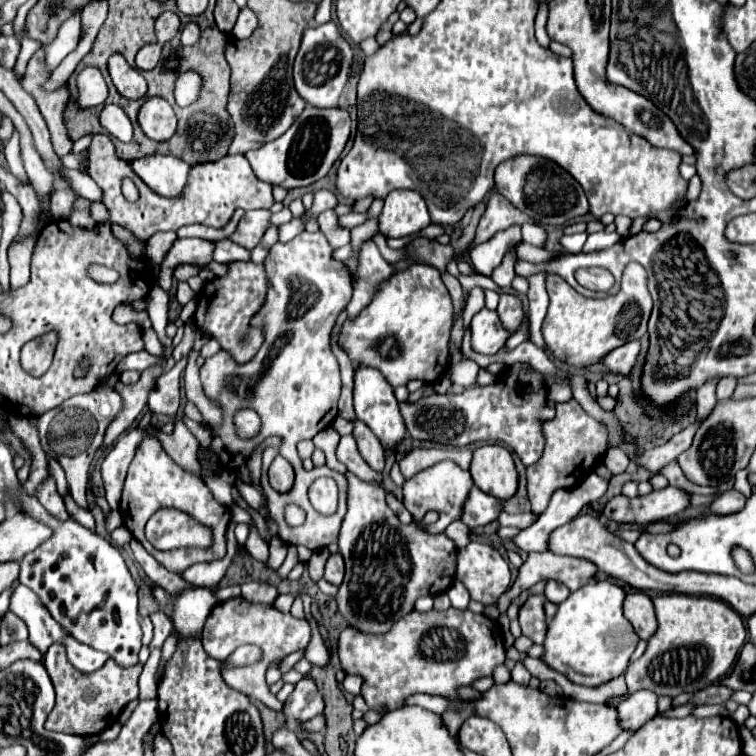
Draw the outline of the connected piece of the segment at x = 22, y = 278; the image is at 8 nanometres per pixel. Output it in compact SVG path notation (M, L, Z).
M38 233L32 235L32 239L20 239L8 249L8 261L10 261L10 287L22 287L30 279L30 257L32 249L36 245Z

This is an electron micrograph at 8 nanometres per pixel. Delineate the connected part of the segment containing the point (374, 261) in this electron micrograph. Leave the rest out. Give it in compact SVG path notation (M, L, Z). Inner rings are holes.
M364 241L360 247L360 263L354 273L354 295L348 303L348 317L356 317L372 299L378 285L394 273L392 265L380 255L374 241Z

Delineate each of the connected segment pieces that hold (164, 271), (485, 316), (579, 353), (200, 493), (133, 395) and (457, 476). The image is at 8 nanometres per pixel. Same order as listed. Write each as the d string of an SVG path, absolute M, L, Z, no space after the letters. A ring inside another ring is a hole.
M176 239L170 251L164 255L160 265L158 285L165 291L172 287L172 271L180 263L192 263L198 267L206 267L212 261L214 243L204 239Z
M484 307L472 319L470 343L472 343L472 349L480 355L496 355L504 347L510 335L514 335L514 331L508 331L502 327L496 311L488 311Z
M629 263L623 271L620 293L606 299L582 299L580 293L570 289L570 285L555 274L547 276L546 289L550 295L550 307L542 323L542 335L552 355L570 367L586 369L596 365L610 353L610 349L646 335L652 299L646 287L646 271L635 269L633 263Z
M144 439L138 449L136 449L136 455L130 463L130 469L128 469L128 475L126 475L126 481L124 481L124 489L122 489L122 499L120 499L120 515L122 515L122 521L124 525L128 527L128 531L132 533L134 539L138 539L144 549L152 555L158 563L162 563L168 571L174 571L174 573L180 573L184 569L188 569L190 565L194 563L210 563L210 561L216 561L216 559L222 559L226 555L226 539L224 539L224 533L226 533L226 525L230 521L230 511L228 507L220 505L212 495L210 491L206 489L206 485L192 473L186 473L182 471L168 455L166 451L162 449L160 441L158 439ZM162 507L176 507L176 509L182 509L186 513L190 513L196 521L204 523L206 527L212 529L214 533L214 545L212 549L174 549L174 551L164 551L164 553L158 553L156 549L152 549L152 545L146 541L144 537L144 525L146 521L150 519L152 513L156 513L158 509Z
M156 365L156 367L148 367L146 371L142 371L138 383L134 385L124 385L122 381L118 381L114 385L114 391L120 393L122 397L122 411L116 415L116 419L108 425L106 429L106 435L104 435L104 445L110 445L118 439L118 435L128 429L132 425L132 421L140 415L140 411L144 409L146 405L146 397L148 397L148 391L152 389L152 383L154 379L162 373L162 367Z
M440 461L420 473L416 473L412 479L408 479L404 483L404 505L406 509L412 513L412 517L416 521L420 521L428 511L436 511L438 523L430 525L428 531L432 533L442 533L452 521L460 519L460 511L462 511L462 503L468 497L468 491L472 487L472 477L468 471L460 469L454 461Z

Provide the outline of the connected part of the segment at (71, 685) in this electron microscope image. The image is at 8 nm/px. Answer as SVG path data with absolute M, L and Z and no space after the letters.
M54 643L44 655L44 667L56 689L56 705L44 725L48 731L62 731L82 737L98 735L118 721L118 715L128 701L138 697L138 677L142 673L140 663L134 667L118 667L114 659L108 659L100 671L82 673L66 659L66 649L60 643Z

